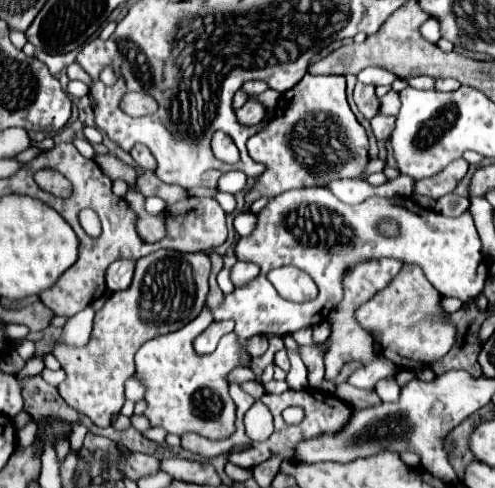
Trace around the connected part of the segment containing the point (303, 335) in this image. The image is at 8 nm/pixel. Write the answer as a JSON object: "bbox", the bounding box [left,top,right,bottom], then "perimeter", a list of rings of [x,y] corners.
{"bbox":[292,326,321,346],"perimeter":[[[313,326],[300,329],[299,331],[292,334],[295,341],[298,343],[298,345],[308,345],[308,346],[320,346],[321,344],[316,344],[312,337],[313,333]]]}

